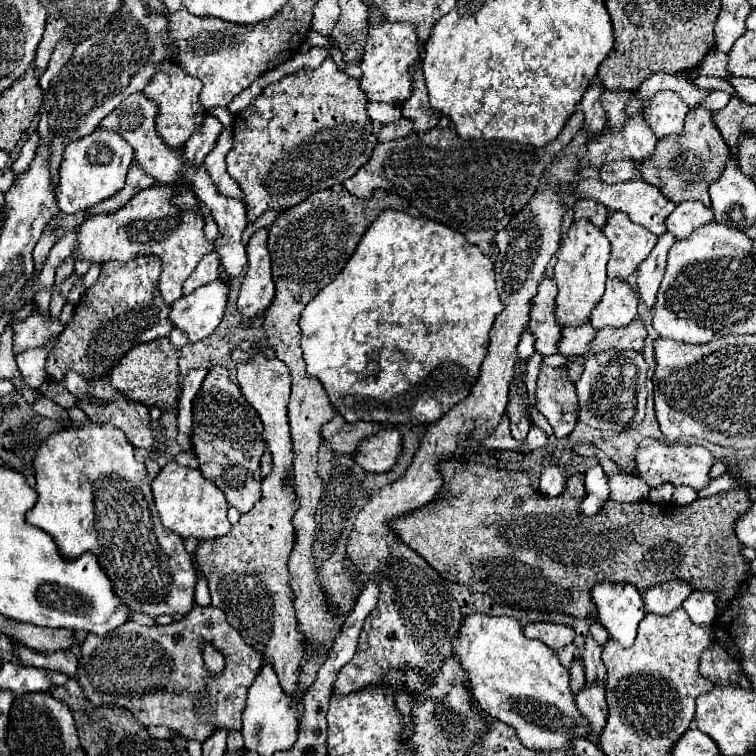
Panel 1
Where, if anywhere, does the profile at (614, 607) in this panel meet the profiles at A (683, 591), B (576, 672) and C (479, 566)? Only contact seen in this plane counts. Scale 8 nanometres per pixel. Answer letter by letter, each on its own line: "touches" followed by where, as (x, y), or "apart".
A: touches (643, 604)
B: apart
C: touches (612, 582)

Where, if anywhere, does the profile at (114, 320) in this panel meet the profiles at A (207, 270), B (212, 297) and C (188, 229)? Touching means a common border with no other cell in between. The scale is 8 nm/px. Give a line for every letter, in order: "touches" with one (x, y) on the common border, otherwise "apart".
A: apart
B: touches (169, 318)
C: touches (159, 274)

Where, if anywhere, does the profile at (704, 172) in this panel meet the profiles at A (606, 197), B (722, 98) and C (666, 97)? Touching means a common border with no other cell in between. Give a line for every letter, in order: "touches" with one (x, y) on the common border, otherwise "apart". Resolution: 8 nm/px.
A: touches (661, 191)
B: touches (704, 108)
C: touches (682, 129)

